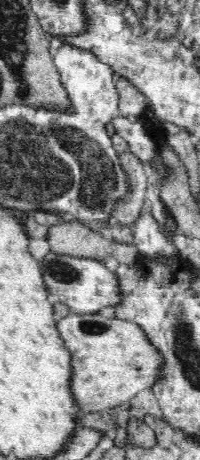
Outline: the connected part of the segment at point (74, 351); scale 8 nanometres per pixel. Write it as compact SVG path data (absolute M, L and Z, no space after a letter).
M70 313L55 322L55 331L66 347L70 356L70 383L66 385L74 399L74 405L81 412L112 411L115 406L128 404L134 395L141 390L151 390L154 385L154 374L159 371L159 354L143 337L143 332L132 322L99 315Z

